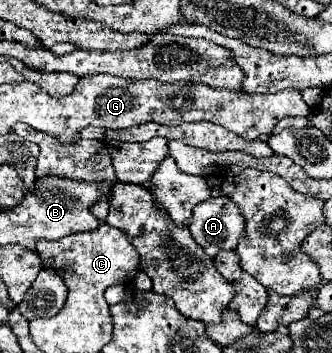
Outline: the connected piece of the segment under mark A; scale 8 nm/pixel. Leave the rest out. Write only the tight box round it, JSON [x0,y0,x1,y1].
[190,197,244,257]

